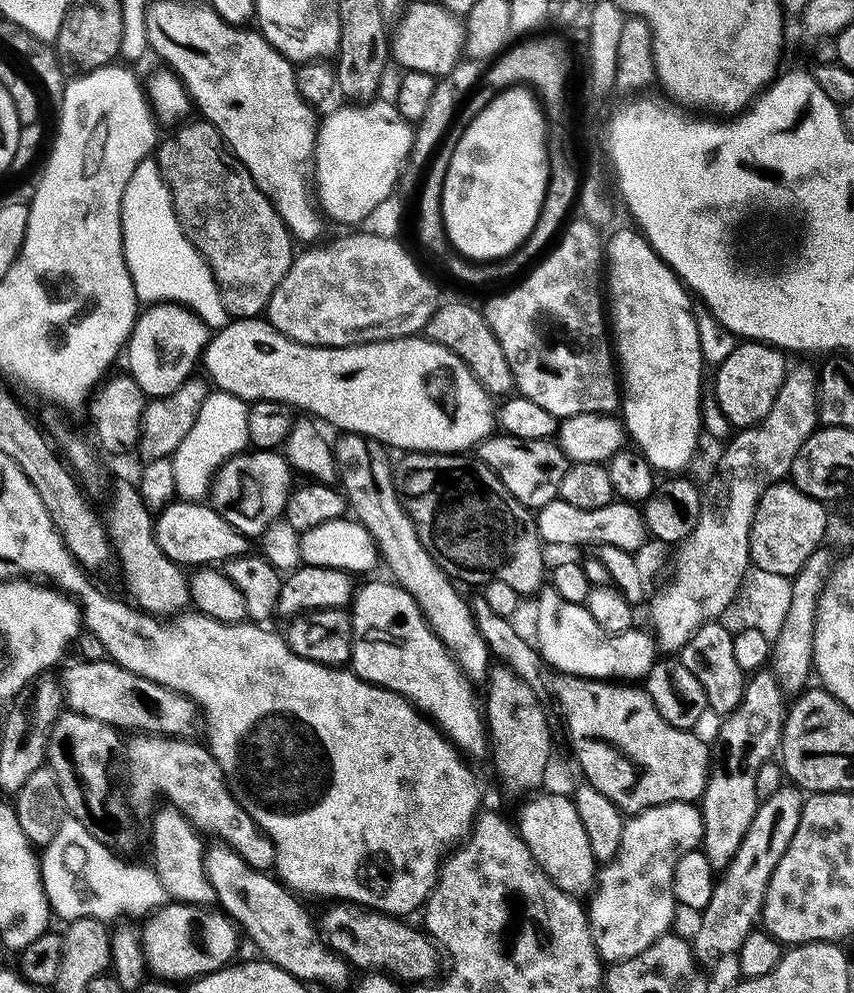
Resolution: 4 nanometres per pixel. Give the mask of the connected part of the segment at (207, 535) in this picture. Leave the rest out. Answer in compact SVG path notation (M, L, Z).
M181 498L173 499L154 516L156 525L156 541L166 554L178 565L216 566L225 560L233 560L236 556L249 555L249 537L240 533L208 502L197 502Z

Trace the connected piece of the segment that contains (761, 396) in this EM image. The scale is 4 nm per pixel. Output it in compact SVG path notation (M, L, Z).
M740 342L733 352L715 369L716 395L714 401L733 429L752 428L760 424L774 406L778 390L786 375L785 357L777 349L755 342Z

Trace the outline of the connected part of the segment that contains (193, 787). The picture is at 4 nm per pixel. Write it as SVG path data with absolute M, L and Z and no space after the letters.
M136 734L131 737L132 741L129 739L126 744L126 788L129 793L132 792L136 795L136 800L140 804L148 804L152 800L152 796L156 796L161 792L165 796L167 803L171 807L176 808L183 814L189 822L192 823L192 827L199 830L201 833L216 836L215 838L219 843L226 844L228 847L233 848L233 850L239 854L239 856L245 860L250 866L254 866L259 872L268 872L270 866L275 865L276 862L276 848L270 842L270 838L263 832L263 830L256 825L254 818L250 818L250 814L246 814L246 810L236 801L236 795L232 793L232 789L228 787L228 780L224 777L224 771L222 766L218 766L218 762L213 758L211 751L203 743L196 744L195 739L181 739L174 736L163 736L163 735L145 735Z

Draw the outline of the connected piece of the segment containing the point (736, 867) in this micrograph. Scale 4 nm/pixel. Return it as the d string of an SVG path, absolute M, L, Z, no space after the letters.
M784 784L771 798L757 805L750 828L743 836L738 853L718 876L710 902L699 913L700 929L690 943L701 965L723 956L735 957L742 942L757 927L764 911L766 890L778 862L785 854L794 831L798 830L805 797L795 785Z

